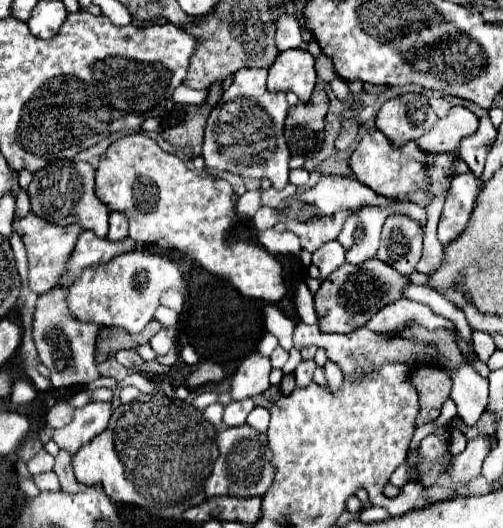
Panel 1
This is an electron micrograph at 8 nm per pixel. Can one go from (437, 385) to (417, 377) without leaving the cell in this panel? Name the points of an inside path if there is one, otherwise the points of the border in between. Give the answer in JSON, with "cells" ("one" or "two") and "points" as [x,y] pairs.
{"cells":"one","points":[[427,382]]}

